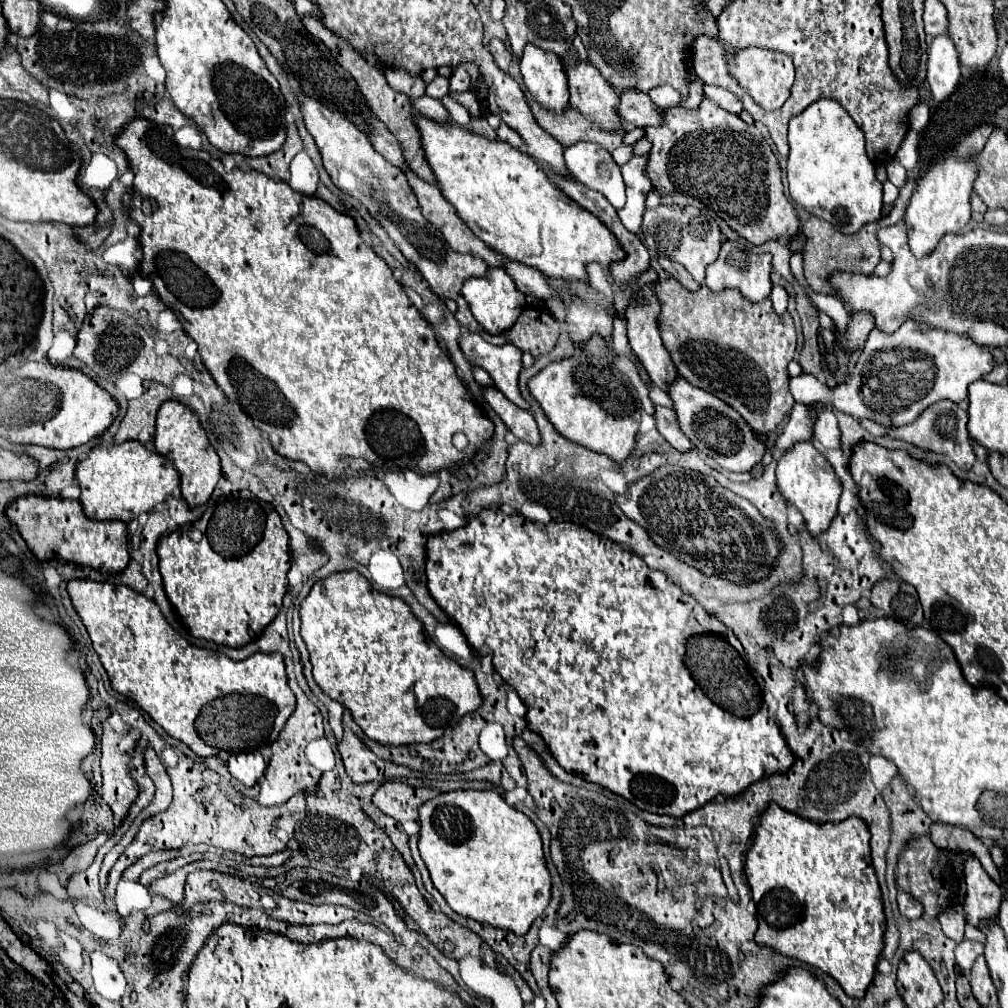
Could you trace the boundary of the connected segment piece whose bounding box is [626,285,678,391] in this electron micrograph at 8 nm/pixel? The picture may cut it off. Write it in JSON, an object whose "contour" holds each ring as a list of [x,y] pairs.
{"contour":[[[646,285],[638,291],[638,295],[644,295],[646,303],[636,307],[636,305],[628,305],[626,309],[626,323],[628,323],[628,339],[632,345],[632,351],[638,355],[638,359],[642,361],[642,365],[646,367],[652,383],[656,387],[660,387],[662,391],[668,391],[670,383],[674,383],[678,379],[678,371],[674,367],[674,363],[670,363],[670,355],[668,351],[662,347],[662,339],[658,335],[658,325],[654,323],[654,315],[658,315],[658,299],[654,299],[654,287]]]}

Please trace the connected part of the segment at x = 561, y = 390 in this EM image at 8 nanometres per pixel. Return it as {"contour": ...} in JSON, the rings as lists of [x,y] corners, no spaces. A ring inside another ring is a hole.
{"contour":[[[600,355],[554,361],[528,381],[528,389],[566,439],[604,453],[616,463],[622,463],[634,451],[642,413],[642,405],[636,399],[638,393],[630,379]]]}

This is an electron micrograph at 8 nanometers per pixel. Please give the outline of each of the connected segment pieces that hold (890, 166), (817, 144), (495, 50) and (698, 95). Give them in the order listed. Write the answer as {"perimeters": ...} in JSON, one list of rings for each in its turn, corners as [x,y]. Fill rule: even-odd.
{"perimeters":[[[[894,159],[888,161],[886,171],[888,171],[888,181],[894,183],[898,189],[902,189],[906,185],[906,169],[898,161],[894,161]]],[[[818,99],[808,105],[800,115],[790,119],[790,155],[788,155],[788,185],[792,199],[804,207],[810,215],[826,219],[838,231],[852,235],[866,223],[878,221],[882,217],[882,183],[874,175],[874,163],[868,159],[864,149],[862,129],[854,123],[854,119],[842,109],[842,105],[834,99]]],[[[492,39],[490,41],[490,53],[496,61],[496,65],[502,69],[502,71],[508,71],[508,65],[512,63],[512,53],[506,49],[506,45],[498,39]]],[[[694,79],[690,85],[690,97],[682,99],[678,105],[686,107],[686,109],[698,109],[702,99],[704,99],[704,83],[700,79]]]]}

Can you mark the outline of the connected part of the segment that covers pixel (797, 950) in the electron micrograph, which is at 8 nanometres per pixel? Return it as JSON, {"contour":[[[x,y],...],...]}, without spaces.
{"contour":[[[772,803],[760,815],[756,839],[746,853],[746,877],[756,903],[756,943],[822,969],[840,983],[848,997],[862,999],[872,985],[886,933],[882,893],[870,857],[868,825],[860,817],[848,817],[838,823],[810,823]]]}

